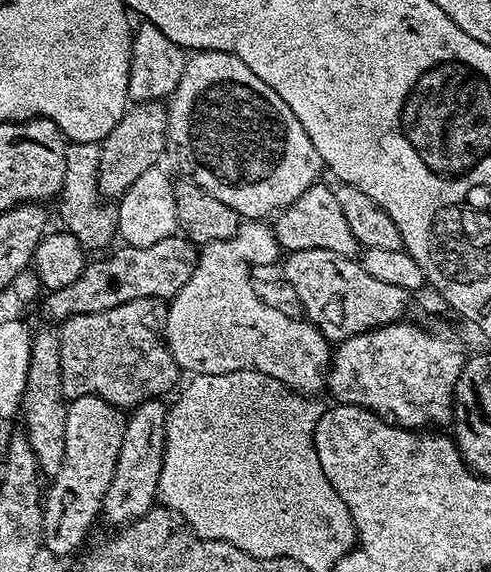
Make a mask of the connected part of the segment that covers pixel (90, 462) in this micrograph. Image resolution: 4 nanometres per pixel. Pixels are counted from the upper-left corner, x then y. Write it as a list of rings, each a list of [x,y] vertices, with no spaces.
[[[82,396],[68,402],[66,416],[66,452],[62,468],[51,479],[44,504],[43,549],[57,556],[76,550],[84,542],[92,521],[98,518],[104,505],[106,488],[114,480],[118,452],[122,448],[125,415],[121,407],[112,406],[98,396]]]

